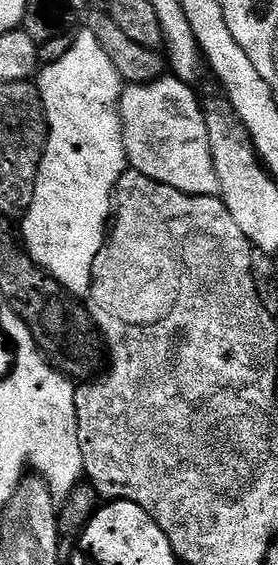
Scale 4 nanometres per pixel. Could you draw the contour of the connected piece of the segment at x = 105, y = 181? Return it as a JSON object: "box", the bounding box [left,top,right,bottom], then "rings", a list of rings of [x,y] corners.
{"box":[20,28,127,299],"rings":[[[82,28],[77,35],[70,43],[69,50],[58,61],[51,62],[45,70],[42,68],[35,81],[41,92],[41,104],[45,107],[49,138],[37,172],[33,202],[23,214],[20,224],[21,233],[25,236],[23,248],[29,258],[39,268],[50,273],[60,285],[64,285],[74,298],[85,299],[88,298],[93,282],[95,255],[99,255],[107,240],[111,214],[115,209],[115,190],[119,179],[127,172],[127,162],[119,108],[123,88],[121,75],[115,63],[107,59],[107,51],[99,47],[99,39],[95,39],[90,29]]]}

